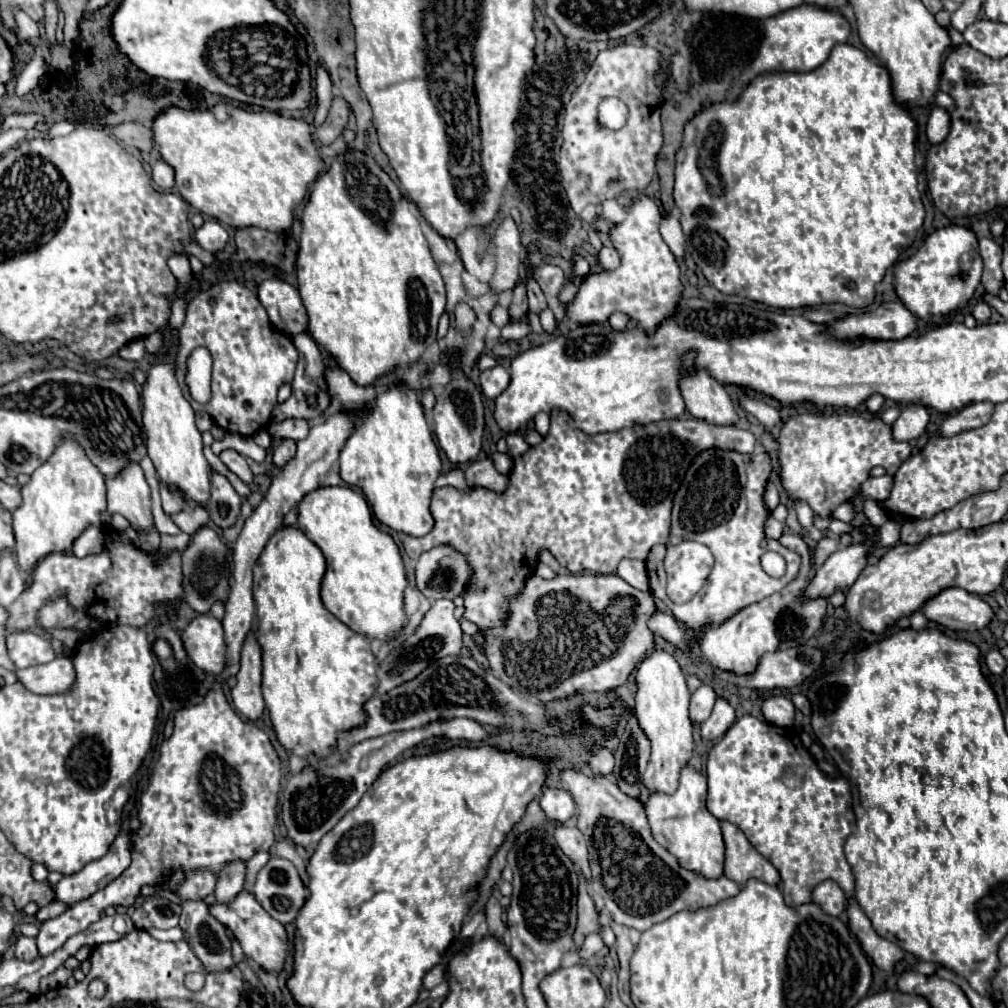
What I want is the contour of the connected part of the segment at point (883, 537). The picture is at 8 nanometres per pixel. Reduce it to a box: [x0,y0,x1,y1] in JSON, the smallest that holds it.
[877,520,901,546]

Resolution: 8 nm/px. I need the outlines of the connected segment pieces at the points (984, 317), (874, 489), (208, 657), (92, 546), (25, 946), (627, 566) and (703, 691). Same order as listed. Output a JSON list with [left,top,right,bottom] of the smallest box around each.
[[973,300,991,324],[855,474,893,512],[183,616,225,674],[73,526,103,558],[13,936,39,962],[617,560,649,592],[689,686,715,724]]

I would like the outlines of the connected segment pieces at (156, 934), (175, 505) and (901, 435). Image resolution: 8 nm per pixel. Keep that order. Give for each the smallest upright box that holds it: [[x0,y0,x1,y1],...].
[[147,927,183,940],[161,486,185,516],[891,404,929,442]]

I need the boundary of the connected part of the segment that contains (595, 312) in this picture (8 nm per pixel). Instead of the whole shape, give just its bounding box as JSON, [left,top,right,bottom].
[563,196,683,332]

